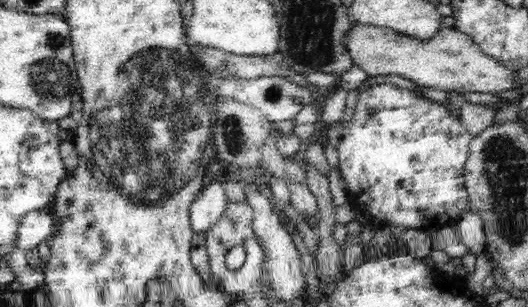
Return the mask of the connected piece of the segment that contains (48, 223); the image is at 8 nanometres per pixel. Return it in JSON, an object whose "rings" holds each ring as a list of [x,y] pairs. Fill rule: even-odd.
{"rings":[[[44,207],[42,211],[30,211],[22,221],[16,235],[16,243],[20,249],[30,251],[32,247],[38,247],[46,239],[52,239],[56,233],[56,217],[52,207]]]}

